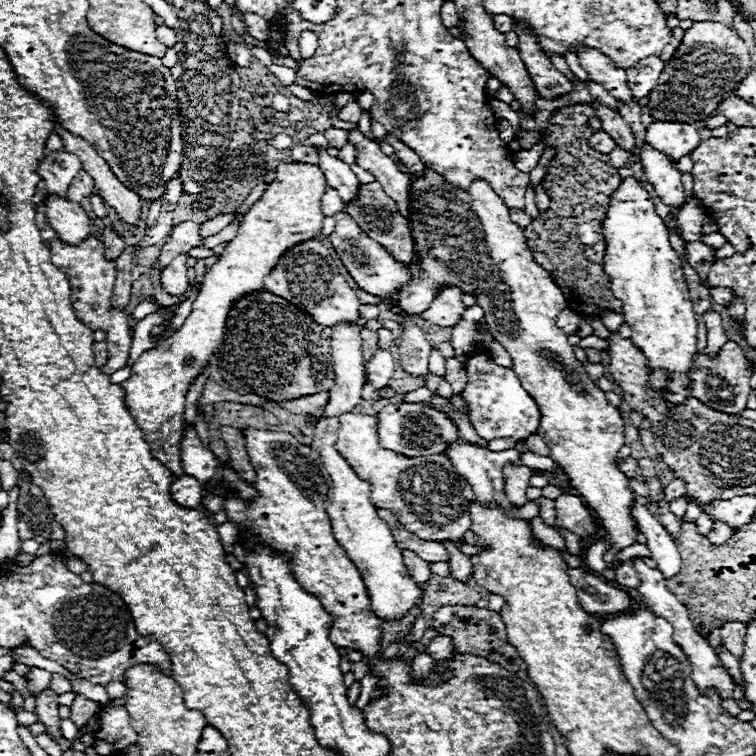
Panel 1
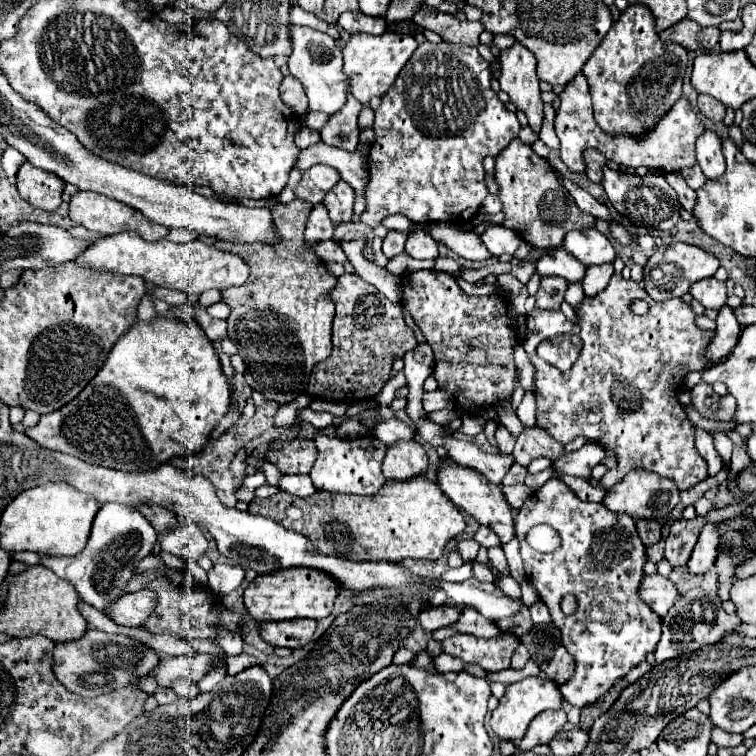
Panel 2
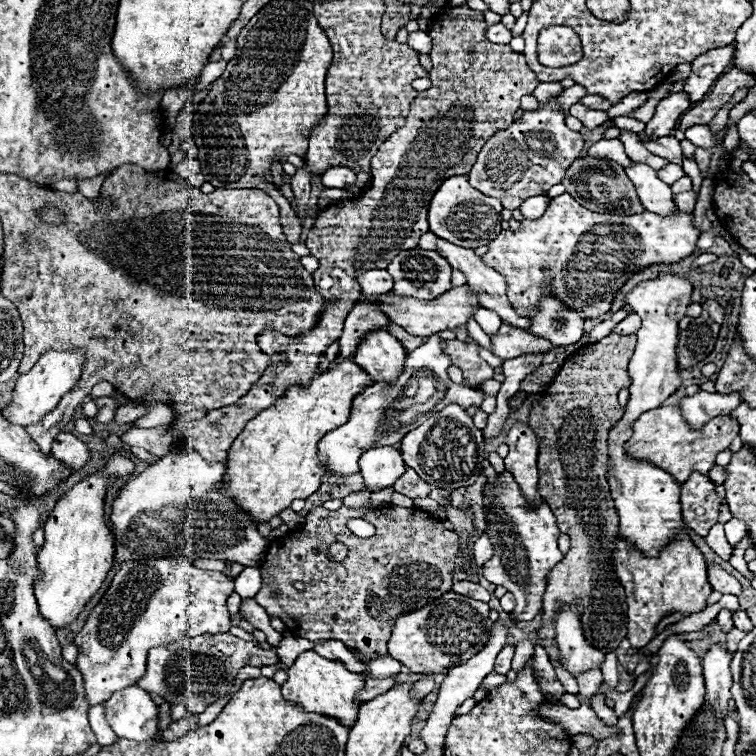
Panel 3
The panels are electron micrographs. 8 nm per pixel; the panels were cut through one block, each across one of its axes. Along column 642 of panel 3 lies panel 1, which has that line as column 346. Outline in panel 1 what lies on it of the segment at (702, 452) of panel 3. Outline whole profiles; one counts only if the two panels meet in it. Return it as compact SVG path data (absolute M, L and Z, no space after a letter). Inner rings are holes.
M348 412L341 415L341 432L338 432L336 450L348 460L352 470L370 484L370 500L376 508L386 508L398 516L398 520L410 528L422 540L456 542L464 538L470 526L468 504L474 498L472 486L454 472L450 460L444 454L408 458L404 454L384 450L378 444L374 416Z

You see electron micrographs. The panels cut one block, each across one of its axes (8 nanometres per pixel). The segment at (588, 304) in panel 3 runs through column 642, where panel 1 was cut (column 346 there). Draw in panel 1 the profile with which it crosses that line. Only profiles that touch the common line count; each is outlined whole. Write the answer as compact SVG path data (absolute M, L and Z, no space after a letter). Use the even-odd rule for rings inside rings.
M336 212L334 214L336 220L336 228L330 234L330 242L334 246L334 250L338 252L342 264L346 266L346 270L350 272L350 276L354 278L354 282L368 294L380 296L380 298L390 298L392 294L396 294L408 280L410 280L410 270L408 266L396 262L392 256L388 256L388 252L384 248L380 248L380 244L376 244L368 234L364 234L356 220L346 214L346 212Z

